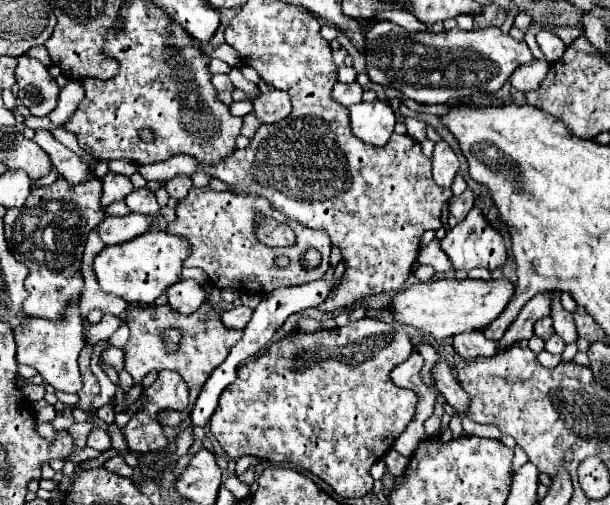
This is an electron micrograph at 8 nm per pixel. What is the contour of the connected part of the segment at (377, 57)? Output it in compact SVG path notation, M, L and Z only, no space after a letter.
M377 22L369 34L365 36L365 60L367 60L367 74L369 80L387 88L399 90L403 96L413 98L421 104L427 102L455 102L461 98L469 98L475 92L495 92L499 90L513 70L521 64L527 64L533 60L529 46L521 40L511 38L509 34L503 34L499 28L477 28L477 30L443 30L439 34L433 34L431 30L425 32L407 32L405 28L393 24L393 22Z

